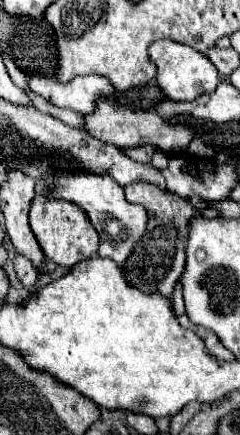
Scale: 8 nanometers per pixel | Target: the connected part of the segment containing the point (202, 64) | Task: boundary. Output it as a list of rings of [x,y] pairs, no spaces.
[[[162,39],[150,45],[150,59],[156,63],[156,83],[164,95],[172,101],[194,101],[204,93],[214,93],[218,85],[218,71],[212,61],[196,49],[190,49],[178,41]]]

